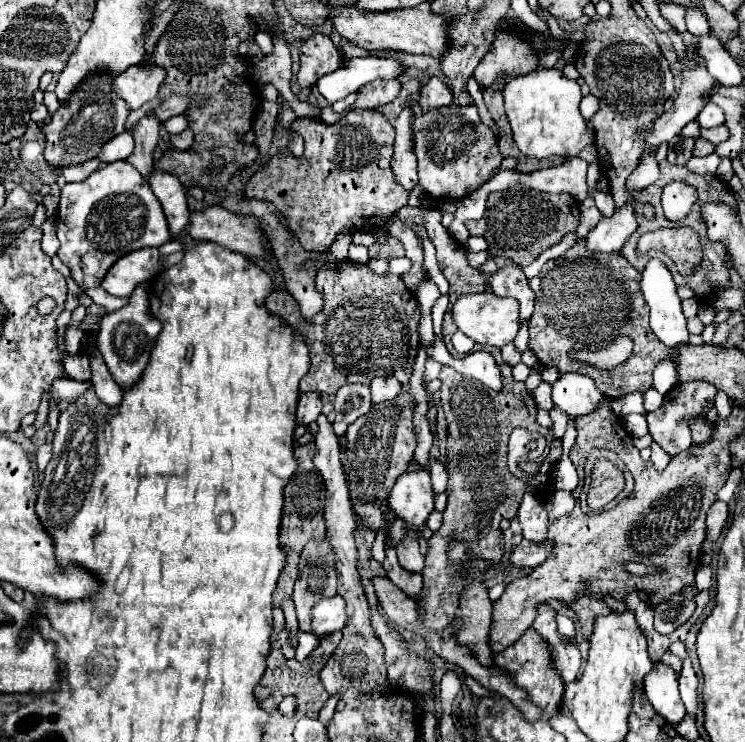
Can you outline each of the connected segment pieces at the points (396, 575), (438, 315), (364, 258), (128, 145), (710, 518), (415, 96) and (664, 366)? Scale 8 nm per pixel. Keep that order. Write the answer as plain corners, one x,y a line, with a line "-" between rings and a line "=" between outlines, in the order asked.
385,534
385,556
387,558
383,562
383,568
385,568
387,576
389,576
389,580
395,586
399,586
405,594
419,596
419,592
423,590
423,578
421,578
421,574
413,574
413,572
407,572
405,568
401,568
399,560
397,560
397,552
395,552
393,544
387,542
387,540
389,540
389,534
=
439,296
439,300
433,304
433,328
435,328
437,338
443,338
441,322
443,322
443,314
447,310
447,304
449,304
449,296
=
351,246
349,248
349,260
357,262
357,264
367,264
369,262
369,254
365,246
=
123,132
123,134
115,136
113,140
109,140
109,144
105,144
105,148
101,148
97,158
105,164
117,162
117,160
127,160
133,154
133,148
135,148
133,136
129,132
=
715,502
707,512
707,536
711,540
717,540
725,522
729,518
729,506
725,502
=
413,92
409,96
399,118
393,124
397,136
395,136
395,152
391,168
397,176
397,182
405,190
411,190
417,184
417,158
413,150
413,108
411,108
415,102
419,102
419,92
=
665,360
661,364
657,364
655,372
653,372
653,380
673,380
673,388
677,386
677,372
675,372
675,364
671,360

